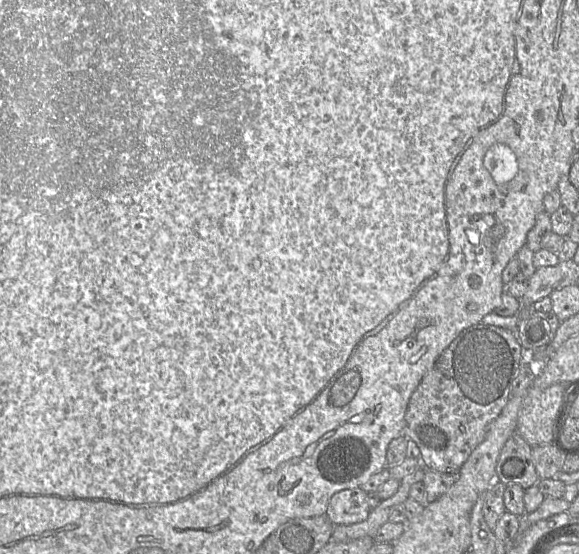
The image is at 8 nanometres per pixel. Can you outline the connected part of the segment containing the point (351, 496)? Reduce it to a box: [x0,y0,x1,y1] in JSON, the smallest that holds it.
[326,487,369,525]

